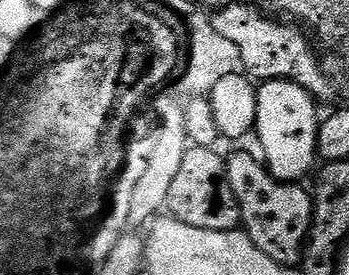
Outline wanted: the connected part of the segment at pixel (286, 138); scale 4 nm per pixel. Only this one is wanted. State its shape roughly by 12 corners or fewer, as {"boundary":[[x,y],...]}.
{"boundary":[[292,81],[257,89],[253,130],[278,181],[316,168],[321,116]]}

